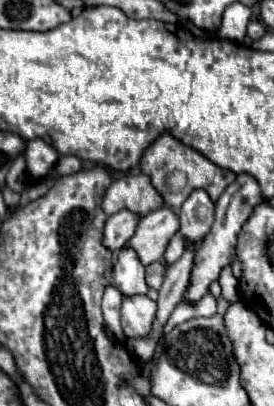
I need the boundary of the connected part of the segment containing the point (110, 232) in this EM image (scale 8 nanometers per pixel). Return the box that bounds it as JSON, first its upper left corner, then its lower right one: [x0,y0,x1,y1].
[103,210,139,252]

